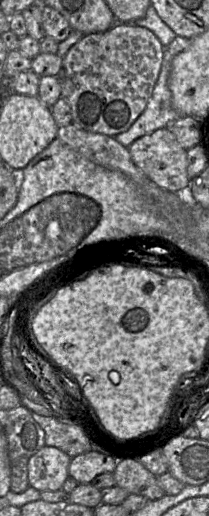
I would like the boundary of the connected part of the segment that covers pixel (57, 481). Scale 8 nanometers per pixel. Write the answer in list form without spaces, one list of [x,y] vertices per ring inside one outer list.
[[[43,446],[28,461],[29,485],[36,490],[57,491],[69,477],[71,457],[52,446]]]

